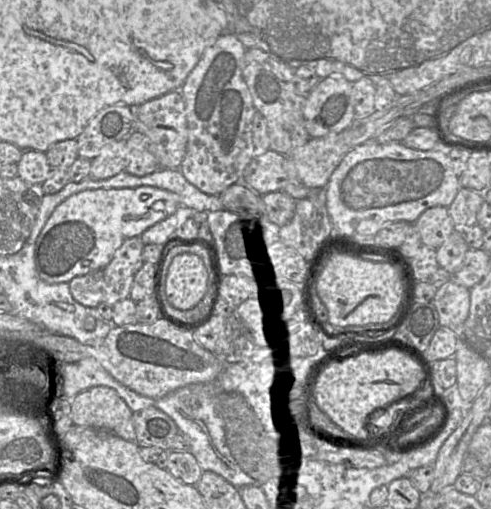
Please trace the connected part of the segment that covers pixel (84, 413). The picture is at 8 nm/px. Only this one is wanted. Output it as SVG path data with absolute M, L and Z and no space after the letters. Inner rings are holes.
M96 386L71 400L74 425L108 430L127 441L136 439L133 411L112 388Z

